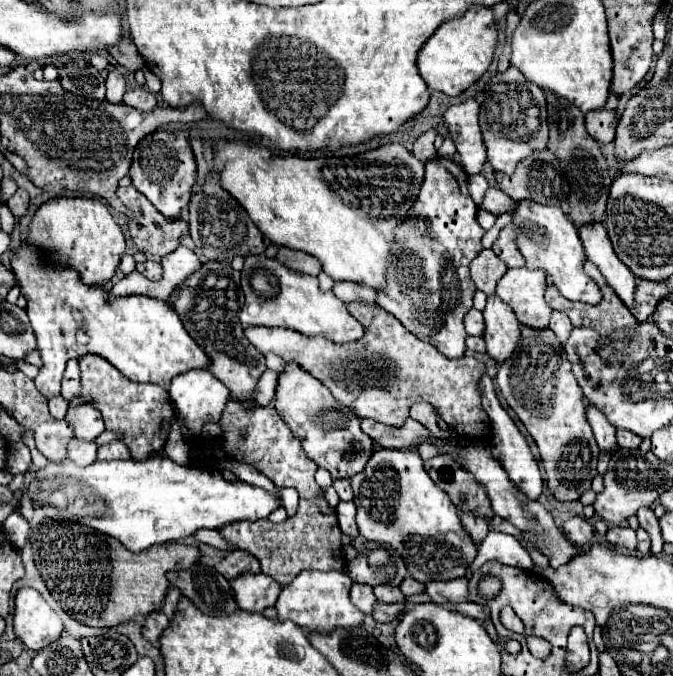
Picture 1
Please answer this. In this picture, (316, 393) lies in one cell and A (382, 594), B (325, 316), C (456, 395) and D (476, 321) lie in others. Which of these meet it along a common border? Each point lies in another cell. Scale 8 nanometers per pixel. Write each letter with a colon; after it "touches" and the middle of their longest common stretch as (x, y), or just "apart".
A: apart
B: apart
C: touches (325, 386)
D: apart

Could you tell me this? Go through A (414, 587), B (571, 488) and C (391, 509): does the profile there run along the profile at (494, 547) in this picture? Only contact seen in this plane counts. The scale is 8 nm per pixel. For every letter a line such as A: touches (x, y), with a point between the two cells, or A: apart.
A: apart
B: apart
C: touches (476, 555)

